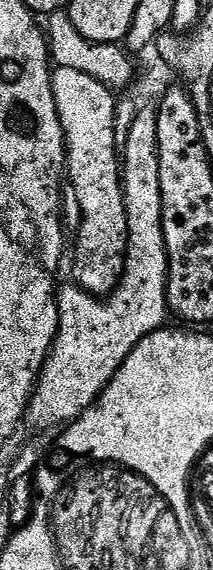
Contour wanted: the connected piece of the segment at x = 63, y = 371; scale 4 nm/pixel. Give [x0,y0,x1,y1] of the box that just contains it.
[26,111,168,431]

